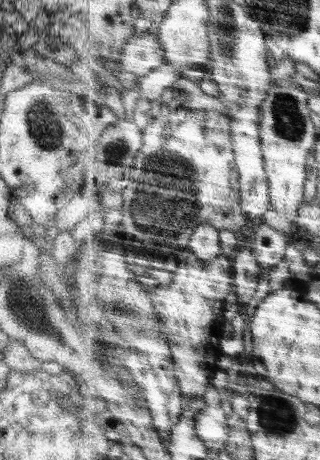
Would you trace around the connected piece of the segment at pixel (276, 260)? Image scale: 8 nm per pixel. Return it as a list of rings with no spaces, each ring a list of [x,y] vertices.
[[[263,224],[256,231],[255,254],[259,258],[261,271],[268,271],[286,260],[290,234],[283,233],[271,225]]]

